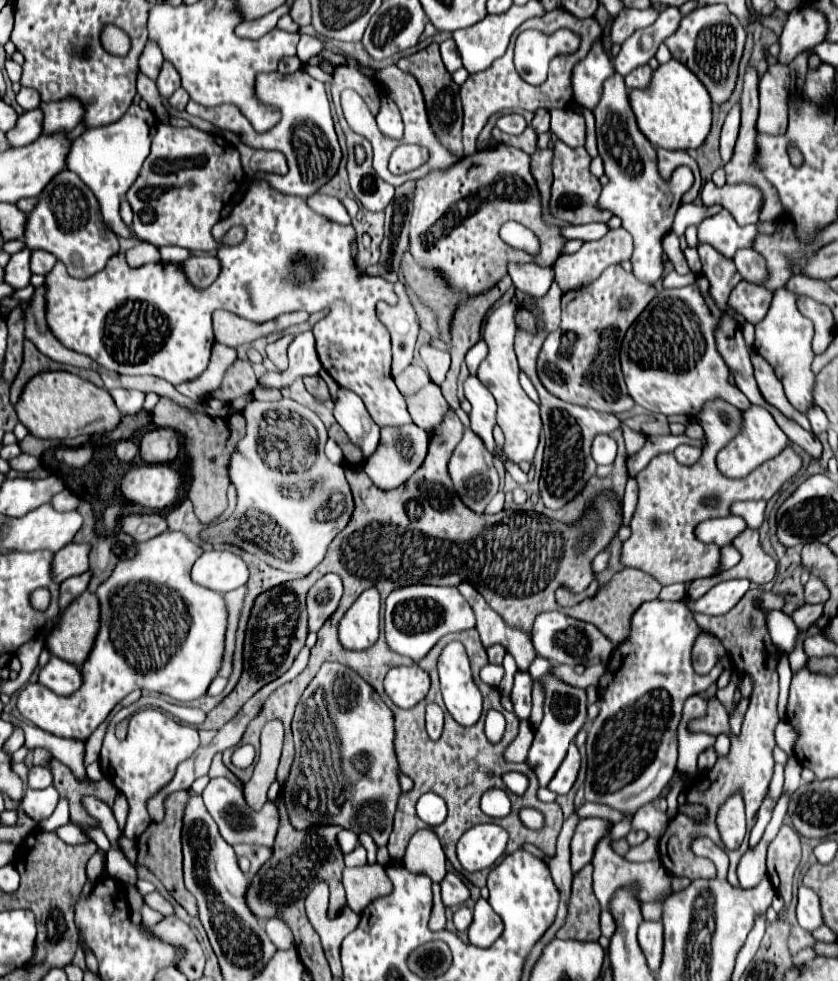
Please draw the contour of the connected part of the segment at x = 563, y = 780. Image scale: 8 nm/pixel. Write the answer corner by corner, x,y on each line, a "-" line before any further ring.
573,742
569,746
569,752
567,752
563,764
559,766
555,778
549,782
549,790
555,794
567,794
577,780
579,768
581,768
581,752
579,752
577,744

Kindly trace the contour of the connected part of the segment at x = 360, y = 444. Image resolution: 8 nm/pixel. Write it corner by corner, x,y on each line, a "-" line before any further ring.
343,388
339,390
339,398
335,404
335,420
347,432
351,442
363,452
363,458
359,462
347,462
347,466
355,466
355,468
363,466
363,462
371,454
375,454
379,446
379,438
381,438
379,426
371,420
363,400
357,394

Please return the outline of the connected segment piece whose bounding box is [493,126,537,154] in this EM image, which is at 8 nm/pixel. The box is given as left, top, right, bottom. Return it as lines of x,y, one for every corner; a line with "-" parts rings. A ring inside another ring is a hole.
527,126
525,132
519,134
519,136
507,136
507,134
503,134
501,130
493,130
493,138
495,138
497,142
515,146
515,148
527,152
527,154
533,154
533,152
537,150
537,132
535,132
531,126

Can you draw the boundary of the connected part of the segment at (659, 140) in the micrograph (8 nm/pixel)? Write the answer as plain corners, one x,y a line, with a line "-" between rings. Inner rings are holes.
669,60
653,72
651,86
647,90
631,90
631,108
637,116
639,130
649,138
653,146
667,150
695,150
709,136
713,122
713,102
707,88
687,66
679,60

